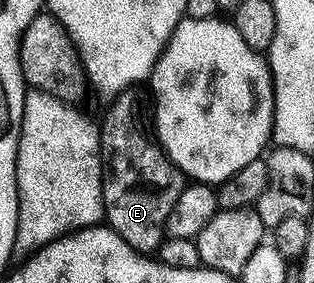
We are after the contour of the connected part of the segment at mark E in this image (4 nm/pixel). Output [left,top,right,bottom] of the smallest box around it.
[99,92,185,255]

